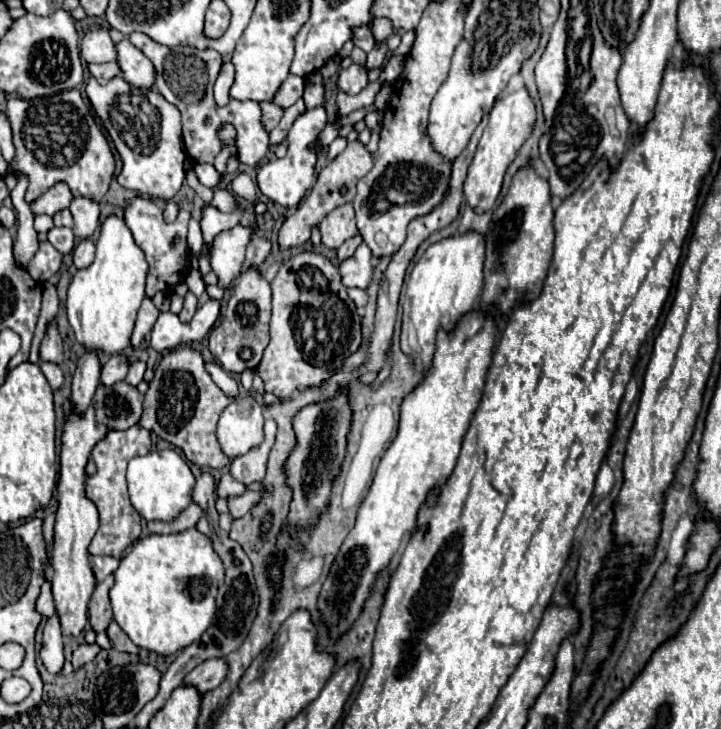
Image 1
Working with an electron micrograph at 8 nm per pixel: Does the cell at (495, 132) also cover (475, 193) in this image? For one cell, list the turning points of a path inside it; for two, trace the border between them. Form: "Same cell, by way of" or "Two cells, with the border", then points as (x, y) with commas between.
Same cell, by way of (491, 177)

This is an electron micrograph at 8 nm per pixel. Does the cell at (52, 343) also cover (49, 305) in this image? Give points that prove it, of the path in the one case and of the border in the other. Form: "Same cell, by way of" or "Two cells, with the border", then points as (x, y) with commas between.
Two cells, with the border (41, 361), (39, 356), (39, 348), (42, 339), (44, 338), (48, 325), (53, 320), (55, 320)

